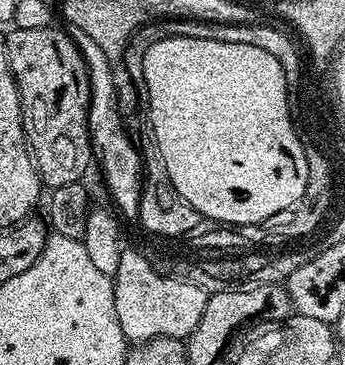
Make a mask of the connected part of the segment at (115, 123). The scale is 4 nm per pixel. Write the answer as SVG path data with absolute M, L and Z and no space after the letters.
M70 27L68 34L84 57L90 73L90 149L96 160L96 167L102 170L102 179L106 182L107 193L110 194L109 202L116 208L117 214L123 220L137 220L144 182L144 164L139 148L130 140L130 135L122 124L124 116L118 111L117 93L113 89L108 58L104 57L103 50L80 29Z

